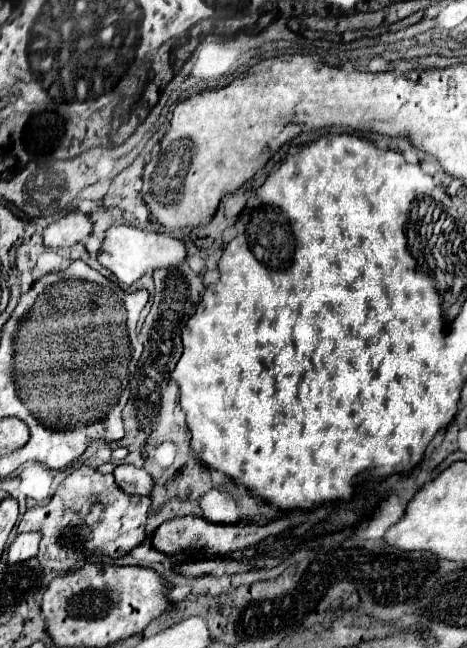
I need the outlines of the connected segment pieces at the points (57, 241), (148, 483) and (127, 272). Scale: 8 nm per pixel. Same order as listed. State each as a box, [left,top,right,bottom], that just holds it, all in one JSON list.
[[44,210,92,248],[114,466,154,494],[98,226,186,286]]

